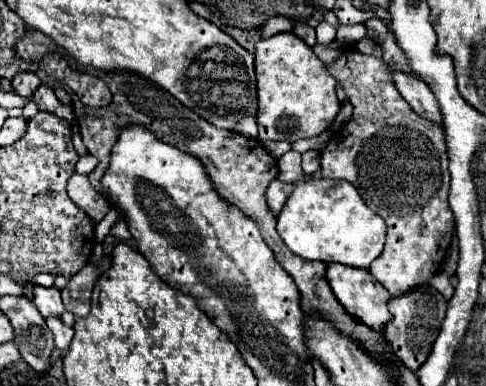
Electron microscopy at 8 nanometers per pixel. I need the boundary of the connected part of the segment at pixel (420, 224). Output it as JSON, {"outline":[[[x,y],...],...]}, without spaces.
{"outline":[[[349,48],[343,50],[335,62],[327,64],[327,70],[335,76],[335,80],[341,82],[345,98],[353,104],[353,116],[339,132],[339,144],[327,146],[325,152],[321,152],[321,174],[323,178],[343,178],[351,182],[361,194],[363,202],[385,220],[385,250],[375,262],[371,262],[369,272],[389,290],[389,294],[399,296],[417,284],[429,282],[431,276],[439,272],[451,244],[455,216],[447,204],[449,170],[443,128],[441,124],[421,118],[417,112],[413,112],[407,100],[397,92],[381,60]]]}

